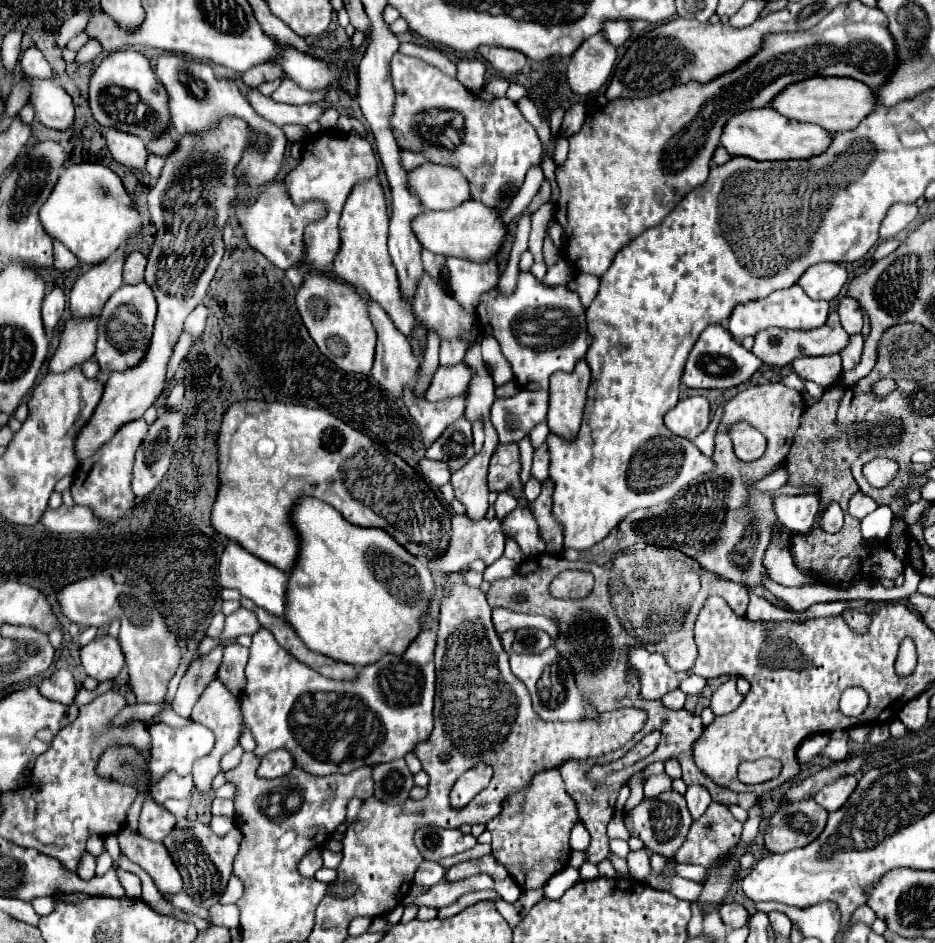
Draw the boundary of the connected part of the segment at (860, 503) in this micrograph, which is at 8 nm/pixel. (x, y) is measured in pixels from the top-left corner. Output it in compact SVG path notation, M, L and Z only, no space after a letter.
M857 492L849 501L848 512L851 516L861 520L873 512L875 506L877 506L877 504L875 504L873 498L869 498L869 496L863 494L863 492Z

